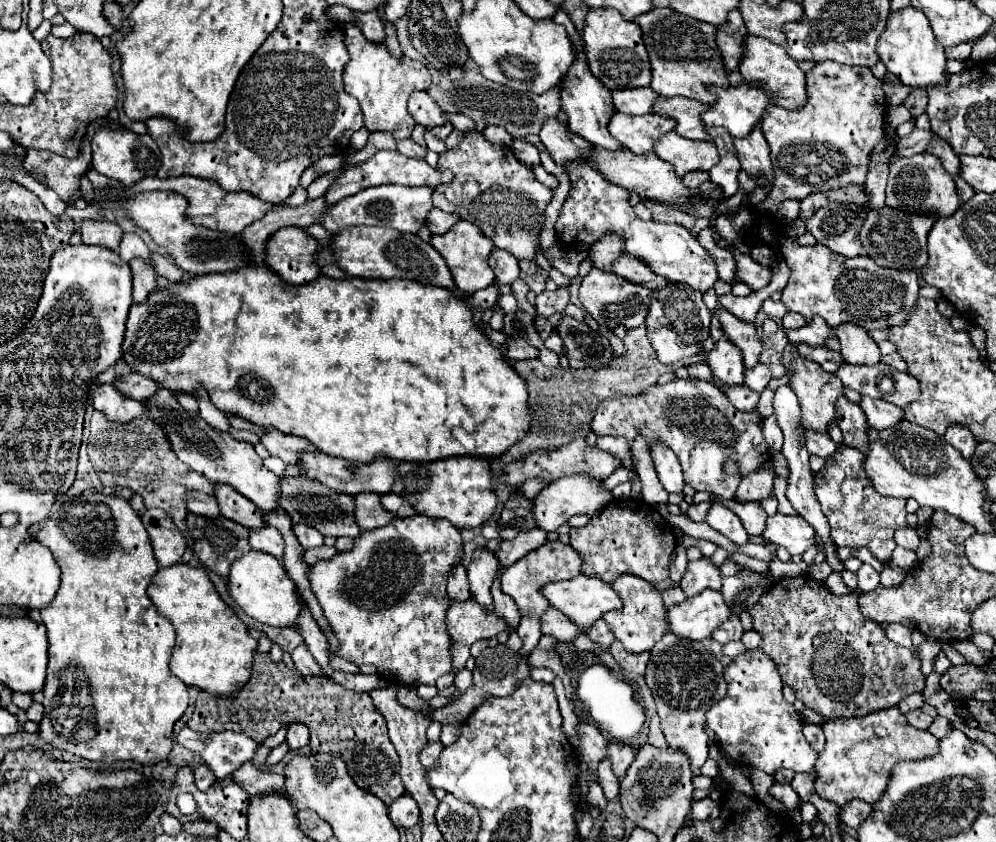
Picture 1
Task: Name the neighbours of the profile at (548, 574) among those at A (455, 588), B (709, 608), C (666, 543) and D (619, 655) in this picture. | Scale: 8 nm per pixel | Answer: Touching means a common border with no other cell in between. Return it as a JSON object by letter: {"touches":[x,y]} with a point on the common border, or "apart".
{"A":"apart","B":"apart","C":{"touches":[579,555]},"D":"apart"}

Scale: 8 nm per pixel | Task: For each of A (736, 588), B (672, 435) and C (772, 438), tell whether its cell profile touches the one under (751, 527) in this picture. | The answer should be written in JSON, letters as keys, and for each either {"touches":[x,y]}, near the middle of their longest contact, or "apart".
{"A":"apart","B":{"touches":[723,497]},"C":"apart"}

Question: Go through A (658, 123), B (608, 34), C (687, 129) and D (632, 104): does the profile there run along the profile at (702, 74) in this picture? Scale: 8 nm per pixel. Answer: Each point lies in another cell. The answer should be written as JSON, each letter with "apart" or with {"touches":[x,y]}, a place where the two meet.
{"A":"apart","B":{"touches":[645,49]},"C":{"touches":[685,97]},"D":{"touches":[654,91]}}

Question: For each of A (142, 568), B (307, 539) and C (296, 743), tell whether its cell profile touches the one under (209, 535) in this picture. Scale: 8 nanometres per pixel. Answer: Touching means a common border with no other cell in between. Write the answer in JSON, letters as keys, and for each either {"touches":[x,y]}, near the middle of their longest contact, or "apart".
{"A":"apart","B":"apart","C":"apart"}

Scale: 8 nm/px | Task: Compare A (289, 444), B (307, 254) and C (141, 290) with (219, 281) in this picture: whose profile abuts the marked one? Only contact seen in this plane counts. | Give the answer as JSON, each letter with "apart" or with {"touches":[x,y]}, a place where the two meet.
{"A":{"touches":[293,435]},"B":{"touches":[285,281]},"C":{"touches":[148,296]}}

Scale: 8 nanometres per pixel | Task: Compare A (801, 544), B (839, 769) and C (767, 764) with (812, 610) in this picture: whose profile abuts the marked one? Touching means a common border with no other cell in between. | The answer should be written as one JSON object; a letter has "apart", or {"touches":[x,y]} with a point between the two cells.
{"A":"apart","B":{"touches":[861,716]},"C":{"touches":[773,663]}}

